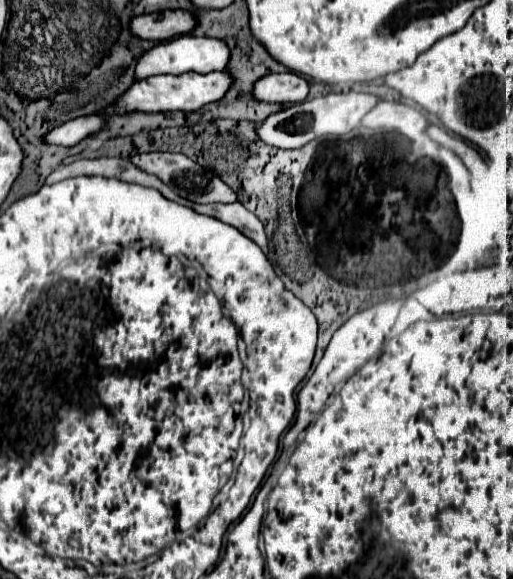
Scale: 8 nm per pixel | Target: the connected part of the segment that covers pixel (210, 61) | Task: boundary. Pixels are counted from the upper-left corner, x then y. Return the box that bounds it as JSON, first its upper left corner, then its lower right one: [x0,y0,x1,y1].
[135,35,229,79]

